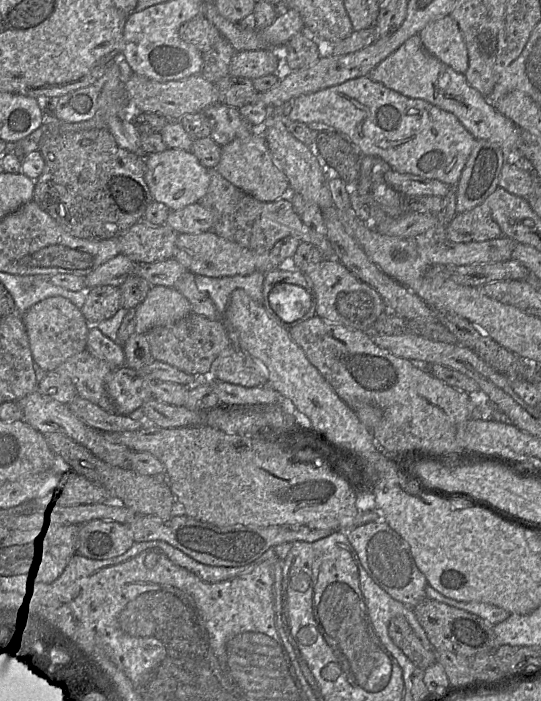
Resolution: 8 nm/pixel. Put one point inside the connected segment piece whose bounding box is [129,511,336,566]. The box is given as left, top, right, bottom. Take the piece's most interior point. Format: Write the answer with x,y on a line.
237,545

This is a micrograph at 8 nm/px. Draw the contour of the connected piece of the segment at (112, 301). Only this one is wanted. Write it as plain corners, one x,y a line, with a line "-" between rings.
105,285
87,289
87,298
80,309
90,325
107,320
122,307
120,289

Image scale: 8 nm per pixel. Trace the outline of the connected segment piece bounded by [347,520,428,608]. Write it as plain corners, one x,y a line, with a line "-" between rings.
384,520
354,527
347,531
347,537
369,576
394,599
413,608
426,598
428,581
417,567
409,544

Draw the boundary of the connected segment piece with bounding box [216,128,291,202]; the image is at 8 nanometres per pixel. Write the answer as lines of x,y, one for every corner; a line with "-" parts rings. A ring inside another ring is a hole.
262,128
247,138
235,139
222,146
216,169
227,181
260,201
275,201
291,193
286,175
272,159

